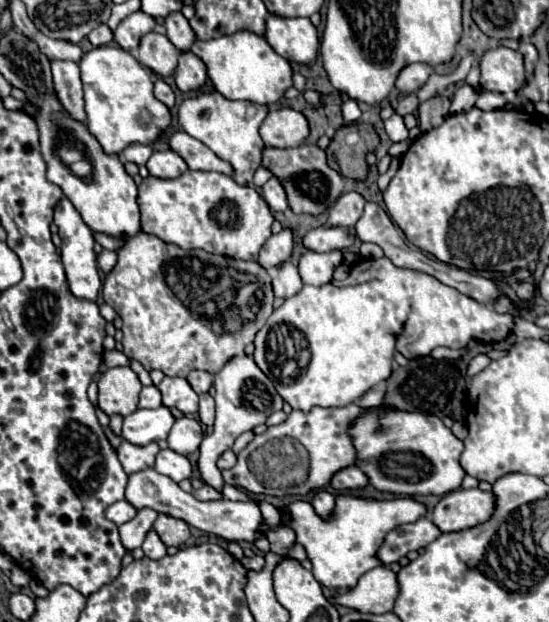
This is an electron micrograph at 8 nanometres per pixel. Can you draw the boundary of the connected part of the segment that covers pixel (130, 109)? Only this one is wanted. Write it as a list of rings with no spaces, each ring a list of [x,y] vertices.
[[[116,46],[94,48],[82,56],[80,74],[88,114],[86,128],[96,136],[104,152],[120,154],[130,144],[150,146],[162,140],[172,122],[170,108],[156,100],[150,70],[146,70],[128,50]]]

